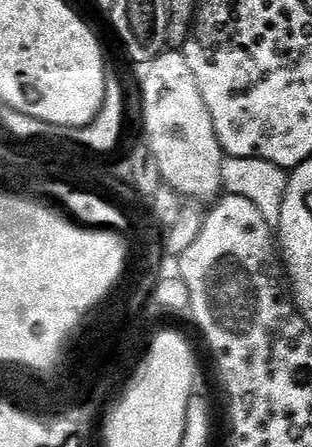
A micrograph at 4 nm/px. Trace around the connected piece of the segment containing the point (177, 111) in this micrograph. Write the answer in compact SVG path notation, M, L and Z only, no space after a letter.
M166 50L158 54L154 60L140 65L139 72L141 72L141 116L145 119L145 136L149 153L155 158L155 162L159 166L159 174L162 181L168 187L172 188L177 193L178 197L189 199L189 202L197 202L193 200L209 200L213 202L222 195L223 189L221 187L221 162L223 153L221 151L221 143L215 134L215 126L211 122L211 114L207 110L207 102L203 102L203 94L199 94L199 85L195 83L195 73L187 67L187 58L184 51L181 50Z

